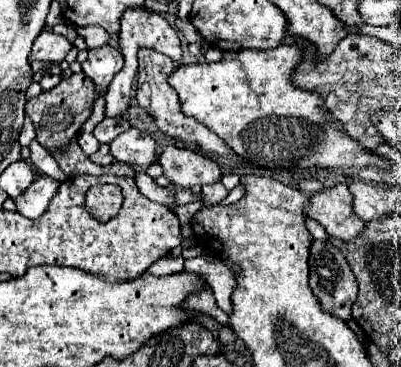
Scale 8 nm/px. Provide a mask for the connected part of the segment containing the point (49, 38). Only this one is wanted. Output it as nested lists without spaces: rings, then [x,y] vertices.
[[[41,31],[41,35],[33,43],[33,51],[31,51],[29,59],[61,63],[71,49],[73,49],[73,45],[63,35],[57,35],[51,31]]]

